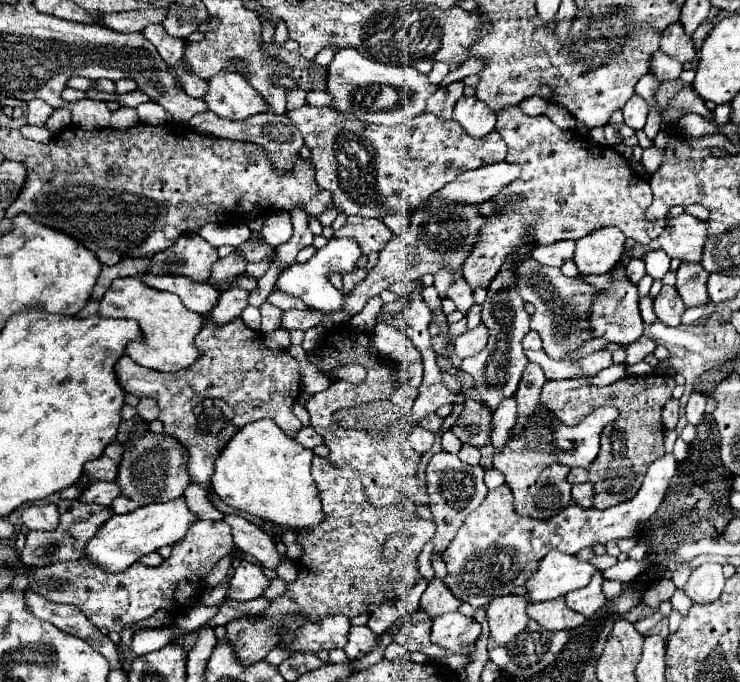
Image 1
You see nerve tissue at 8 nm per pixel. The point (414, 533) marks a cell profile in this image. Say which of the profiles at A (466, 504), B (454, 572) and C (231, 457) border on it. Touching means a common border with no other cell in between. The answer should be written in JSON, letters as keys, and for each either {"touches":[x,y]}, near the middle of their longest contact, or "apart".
{"A":{"touches":[434,529]},"B":"apart","C":{"touches":[319,497]}}

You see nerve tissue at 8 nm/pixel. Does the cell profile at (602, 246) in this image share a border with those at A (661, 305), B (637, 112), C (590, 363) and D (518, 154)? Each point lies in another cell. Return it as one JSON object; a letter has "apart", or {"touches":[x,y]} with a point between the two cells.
{"A":"apart","B":"apart","C":"apart","D":{"touches":[602,227]}}

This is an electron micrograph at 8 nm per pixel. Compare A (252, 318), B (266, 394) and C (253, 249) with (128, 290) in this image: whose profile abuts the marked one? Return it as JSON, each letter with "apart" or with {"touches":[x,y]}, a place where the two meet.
{"A":"apart","B":{"touches":[171,371]},"C":"apart"}

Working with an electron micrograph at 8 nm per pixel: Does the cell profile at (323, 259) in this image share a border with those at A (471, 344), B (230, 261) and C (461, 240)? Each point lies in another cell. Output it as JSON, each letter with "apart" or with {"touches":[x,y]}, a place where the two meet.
{"A":"apart","B":"apart","C":{"touches":[327,311]}}

